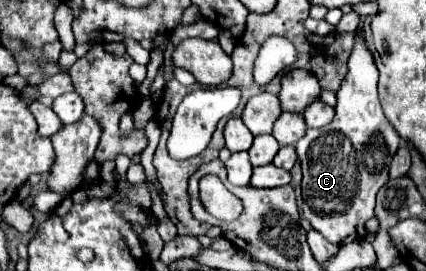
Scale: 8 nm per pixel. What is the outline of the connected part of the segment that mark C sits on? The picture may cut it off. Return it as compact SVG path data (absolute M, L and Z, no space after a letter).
M360 33L354 37L354 49L348 57L348 73L342 79L342 85L336 93L336 115L328 127L320 129L308 129L304 133L304 139L296 143L298 161L302 165L302 215L310 221L312 229L322 233L328 241L334 245L344 245L354 239L362 239L366 235L364 223L374 217L374 199L378 189L388 181L388 165L392 155L396 155L400 147L400 135L398 131L388 123L380 101L378 101L378 69L374 63L374 57L370 49L366 47L366 41Z

